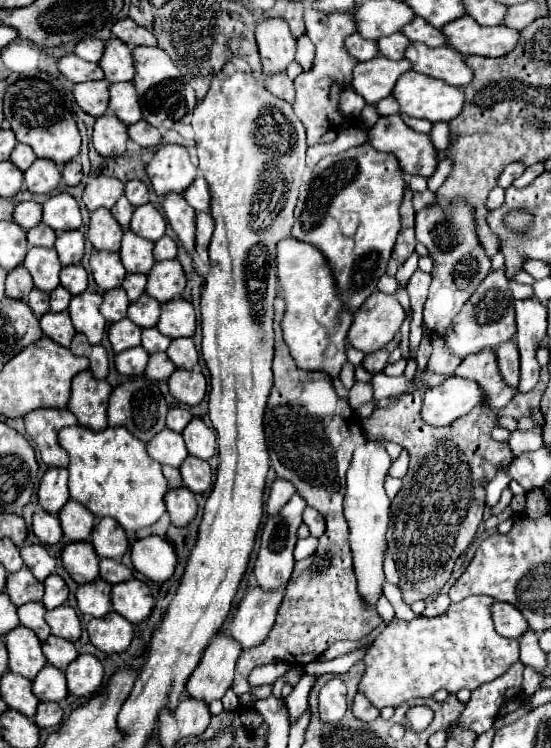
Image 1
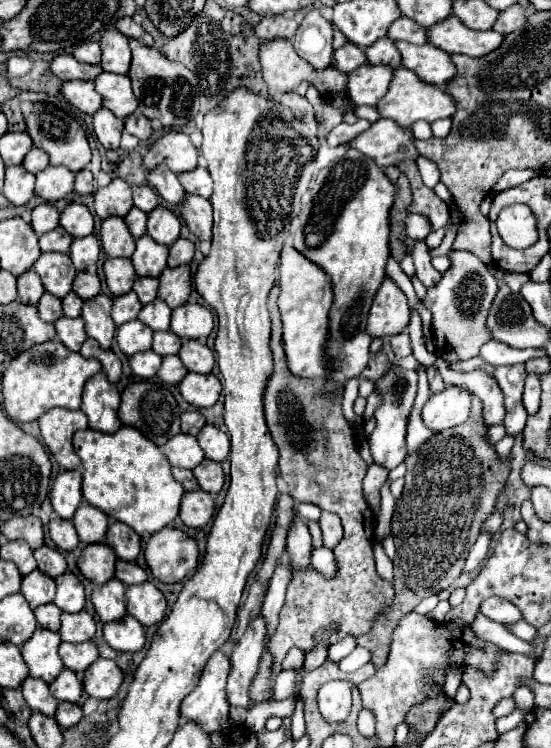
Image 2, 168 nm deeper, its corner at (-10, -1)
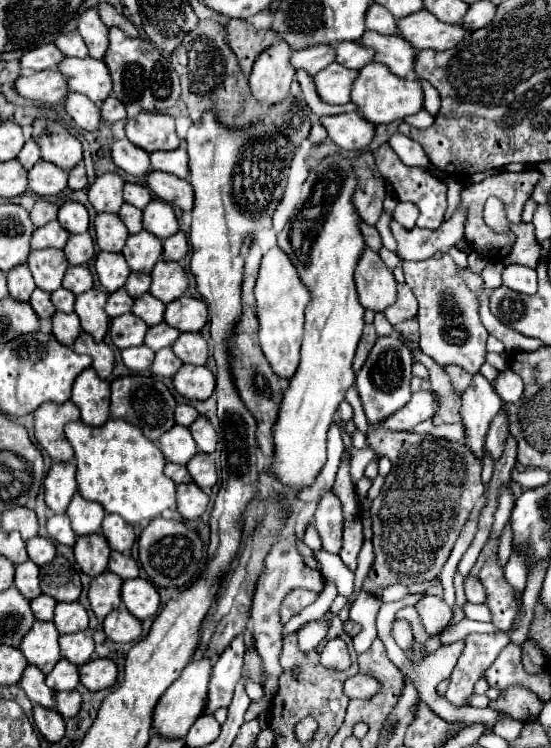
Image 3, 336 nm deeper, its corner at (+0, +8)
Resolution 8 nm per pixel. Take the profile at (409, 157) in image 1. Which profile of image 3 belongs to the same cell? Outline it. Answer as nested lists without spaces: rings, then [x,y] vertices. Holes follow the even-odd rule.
[[[356,111],[342,115],[320,117],[332,143],[340,149],[364,149],[374,137],[374,125],[362,119]]]

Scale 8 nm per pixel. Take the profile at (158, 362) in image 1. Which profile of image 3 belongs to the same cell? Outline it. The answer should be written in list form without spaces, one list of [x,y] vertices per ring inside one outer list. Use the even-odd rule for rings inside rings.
[[[166,347],[156,353],[156,359],[152,363],[152,373],[158,377],[174,377],[180,367],[182,367],[182,361],[174,355],[170,347]]]

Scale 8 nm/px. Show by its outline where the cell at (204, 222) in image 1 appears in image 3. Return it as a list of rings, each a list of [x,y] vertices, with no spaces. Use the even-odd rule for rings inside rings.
[[[152,169],[152,173],[146,175],[146,185],[162,201],[170,205],[178,205],[182,207],[182,211],[192,211],[194,191],[186,179],[178,179],[176,175],[166,175],[164,171]]]

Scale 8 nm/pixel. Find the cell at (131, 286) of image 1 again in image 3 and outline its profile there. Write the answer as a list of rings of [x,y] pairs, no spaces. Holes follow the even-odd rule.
[[[130,273],[130,277],[128,277],[124,287],[126,287],[128,295],[136,299],[136,297],[144,295],[150,289],[150,283],[152,283],[150,275],[146,275],[146,273]]]

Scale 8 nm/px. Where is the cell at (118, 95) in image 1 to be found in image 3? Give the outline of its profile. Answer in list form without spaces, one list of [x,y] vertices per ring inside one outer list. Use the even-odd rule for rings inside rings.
[[[66,57],[66,59],[62,59],[62,63],[58,63],[58,71],[62,75],[66,75],[70,91],[82,93],[98,105],[112,91],[110,71],[98,59],[92,59],[92,57],[84,57],[84,59]]]

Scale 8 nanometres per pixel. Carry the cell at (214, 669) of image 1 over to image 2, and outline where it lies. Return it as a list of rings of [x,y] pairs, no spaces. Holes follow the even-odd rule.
[[[218,650],[206,664],[194,692],[182,702],[182,716],[196,720],[206,732],[222,730],[228,722],[226,680],[232,670],[230,658]]]

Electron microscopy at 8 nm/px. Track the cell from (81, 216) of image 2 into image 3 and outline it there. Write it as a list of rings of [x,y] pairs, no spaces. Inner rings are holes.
[[[66,201],[58,211],[58,221],[68,233],[86,233],[90,219],[84,205],[76,201]]]

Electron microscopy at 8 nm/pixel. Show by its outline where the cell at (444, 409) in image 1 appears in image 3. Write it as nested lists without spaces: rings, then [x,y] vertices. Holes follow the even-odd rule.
[[[418,391],[412,393],[410,403],[406,403],[406,407],[402,407],[402,411],[396,411],[394,415],[390,415],[390,419],[382,421],[384,429],[390,431],[412,431],[414,425],[432,419],[438,411],[438,399],[434,391]]]

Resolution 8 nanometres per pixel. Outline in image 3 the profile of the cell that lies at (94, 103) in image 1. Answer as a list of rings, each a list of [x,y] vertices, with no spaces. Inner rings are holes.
[[[50,69],[20,75],[14,81],[14,89],[24,99],[32,99],[38,103],[62,103],[70,91],[66,77]]]

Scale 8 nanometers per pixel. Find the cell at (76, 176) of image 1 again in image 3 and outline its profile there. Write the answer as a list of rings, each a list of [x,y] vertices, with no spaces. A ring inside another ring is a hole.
[[[80,163],[78,167],[74,167],[70,171],[70,181],[68,181],[68,187],[78,191],[78,189],[84,189],[86,187],[86,171],[84,171],[84,163]]]

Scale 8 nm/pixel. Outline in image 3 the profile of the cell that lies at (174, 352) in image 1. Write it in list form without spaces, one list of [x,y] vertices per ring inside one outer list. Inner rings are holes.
[[[182,333],[172,349],[182,359],[182,363],[206,365],[208,361],[208,343],[202,333]]]

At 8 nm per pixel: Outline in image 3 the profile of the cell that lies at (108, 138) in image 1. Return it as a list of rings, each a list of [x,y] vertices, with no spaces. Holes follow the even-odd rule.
[[[68,93],[64,99],[64,109],[66,113],[74,119],[76,125],[80,125],[86,131],[96,131],[100,123],[100,109],[94,101],[90,101],[86,95],[78,93]]]

